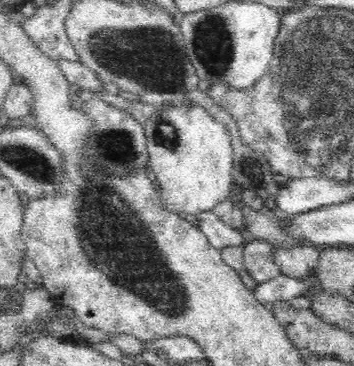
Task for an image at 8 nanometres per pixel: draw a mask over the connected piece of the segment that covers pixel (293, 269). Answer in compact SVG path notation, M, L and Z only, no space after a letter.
M303 244L288 249L276 248L273 246L274 260L280 266L282 274L294 279L304 281L308 277L314 277L316 263L320 259L321 252L324 250L311 244Z

